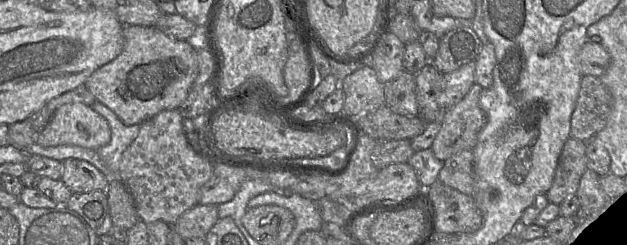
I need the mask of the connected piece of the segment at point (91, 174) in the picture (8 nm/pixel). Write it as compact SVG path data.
M74 158L60 161L62 164L62 182L72 193L106 191L108 178L91 163Z

